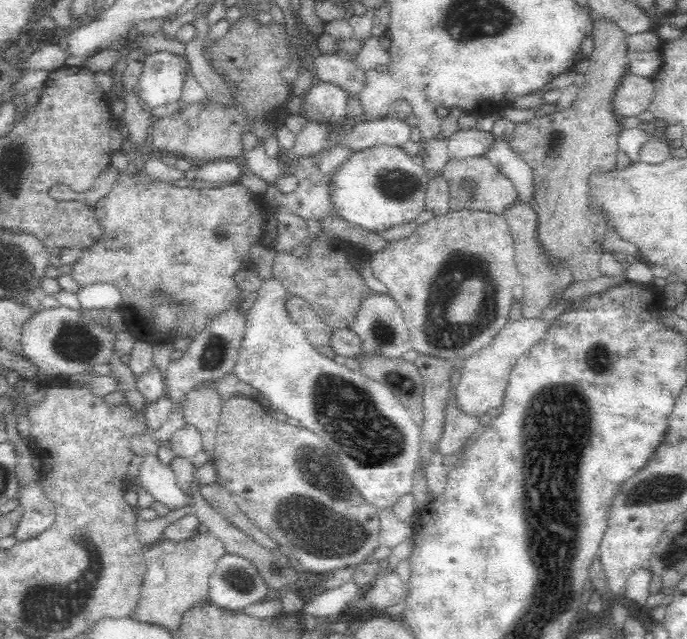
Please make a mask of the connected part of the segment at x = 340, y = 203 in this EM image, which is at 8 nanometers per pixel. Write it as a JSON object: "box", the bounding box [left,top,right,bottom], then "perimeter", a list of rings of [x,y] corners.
{"box":[325,142,429,232],"perimeter":[[[381,142],[346,155],[326,174],[325,189],[331,212],[351,225],[360,225],[370,231],[382,232],[389,227],[416,219],[418,214],[425,210],[425,194],[429,180],[416,157],[406,154],[400,145]]]}

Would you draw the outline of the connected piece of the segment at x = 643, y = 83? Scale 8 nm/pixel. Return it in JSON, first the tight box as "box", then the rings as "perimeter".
{"box":[611,72,655,116],"perimeter":[[[626,72],[612,97],[611,108],[616,116],[640,115],[648,110],[655,90],[651,77]]]}

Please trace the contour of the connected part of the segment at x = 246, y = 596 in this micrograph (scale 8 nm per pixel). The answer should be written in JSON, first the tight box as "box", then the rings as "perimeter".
{"box":[207,553,271,610],"perimeter":[[[224,553],[216,561],[209,576],[207,600],[216,606],[228,610],[240,610],[252,603],[260,603],[271,597],[271,590],[266,584],[257,566],[238,554]]]}

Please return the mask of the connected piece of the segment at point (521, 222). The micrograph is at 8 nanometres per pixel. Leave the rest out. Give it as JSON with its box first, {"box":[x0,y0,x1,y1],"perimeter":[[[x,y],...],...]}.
{"box":[505,203,576,318],"perimeter":[[[521,203],[506,212],[505,221],[510,231],[513,242],[513,259],[515,269],[519,274],[519,280],[523,286],[523,316],[527,318],[542,317],[542,311],[551,302],[554,302],[560,294],[568,292],[568,288],[576,283],[574,265],[568,257],[558,257],[548,251],[544,241],[540,239],[540,217],[534,211],[534,207]]]}

